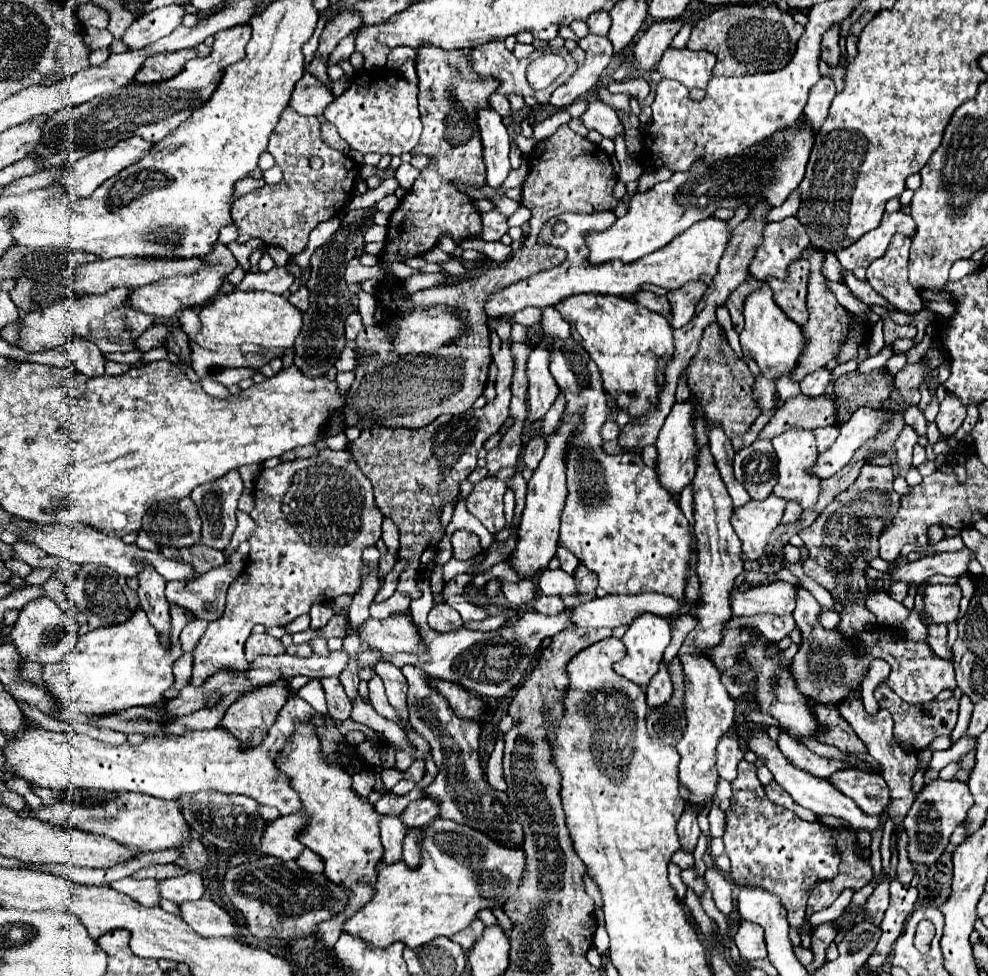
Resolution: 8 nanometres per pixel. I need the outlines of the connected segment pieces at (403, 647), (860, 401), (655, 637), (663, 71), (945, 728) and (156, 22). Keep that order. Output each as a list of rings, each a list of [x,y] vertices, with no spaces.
[[[393,614],[385,620],[369,618],[359,634],[365,648],[379,648],[385,654],[425,654],[425,642],[421,642],[419,626],[411,614]]]
[[[873,370],[869,374],[849,372],[845,378],[839,376],[835,382],[835,394],[839,396],[839,422],[849,420],[859,406],[881,408],[889,398],[889,390],[891,384],[883,376],[883,370]]]
[[[641,614],[639,618],[635,618],[629,624],[629,628],[627,628],[627,632],[625,632],[625,636],[621,640],[623,640],[625,648],[627,648],[627,656],[613,666],[615,672],[629,678],[629,680],[633,680],[639,686],[647,686],[649,680],[657,674],[663,652],[669,646],[669,640],[671,640],[671,624],[669,624],[669,620],[661,618],[661,616],[655,616],[655,614]]]
[[[689,48],[665,50],[661,62],[657,64],[657,72],[663,78],[671,78],[681,82],[687,88],[707,88],[711,80],[711,72],[717,58],[707,50],[693,52]]]
[[[879,684],[875,688],[875,700],[879,702],[879,706],[887,708],[893,716],[895,722],[895,742],[909,752],[917,752],[925,746],[929,746],[937,736],[947,736],[951,734],[951,730],[955,728],[957,722],[957,712],[959,712],[959,700],[957,698],[949,698],[949,700],[931,700],[925,704],[907,704],[903,702],[893,690],[889,690],[889,686]]]
[[[171,4],[157,8],[149,14],[143,14],[133,20],[133,24],[127,28],[123,42],[129,46],[129,50],[139,50],[155,40],[169,36],[175,28],[181,26],[183,16],[185,16],[185,6],[183,4]]]

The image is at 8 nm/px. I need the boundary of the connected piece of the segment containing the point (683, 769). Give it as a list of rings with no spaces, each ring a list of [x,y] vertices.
[[[703,446],[699,456],[697,456],[697,474],[693,478],[693,514],[695,514],[695,536],[697,536],[697,554],[699,554],[699,562],[697,562],[697,574],[701,580],[701,602],[703,606],[697,608],[695,616],[699,618],[699,626],[695,630],[689,632],[683,648],[679,650],[679,658],[683,662],[683,672],[685,672],[685,714],[687,714],[687,728],[683,732],[683,740],[677,744],[677,752],[681,756],[679,762],[679,782],[683,782],[689,790],[691,790],[691,798],[687,802],[691,804],[699,804],[703,806],[707,802],[707,798],[715,796],[715,786],[717,786],[717,768],[715,768],[715,750],[717,750],[717,742],[719,738],[735,724],[735,704],[731,700],[731,696],[727,694],[723,682],[721,682],[721,674],[717,672],[715,664],[709,660],[709,650],[711,646],[719,644],[721,640],[721,628],[723,622],[731,618],[731,606],[729,606],[729,592],[735,584],[735,578],[743,572],[743,564],[745,558],[741,558],[741,540],[737,538],[733,526],[731,526],[731,514],[733,514],[733,504],[729,498],[729,492],[725,490],[725,484],[721,482],[721,478],[717,478],[717,466],[713,466],[713,454],[709,454],[709,446]]]

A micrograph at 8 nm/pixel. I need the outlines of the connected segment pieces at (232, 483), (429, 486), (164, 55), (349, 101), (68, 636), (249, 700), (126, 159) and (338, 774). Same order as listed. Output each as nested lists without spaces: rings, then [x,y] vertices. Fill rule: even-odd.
[[[233,470],[229,474],[225,474],[225,478],[217,478],[217,482],[209,482],[205,486],[197,486],[191,492],[191,500],[195,502],[195,506],[199,508],[199,516],[203,520],[203,540],[201,544],[217,548],[217,550],[225,550],[231,542],[231,534],[237,526],[235,520],[235,512],[237,512],[237,500],[243,492],[243,480],[239,476],[239,470]]]
[[[501,324],[497,328],[501,338],[501,350],[493,356],[493,364],[499,368],[495,390],[497,398],[493,404],[485,404],[481,410],[469,410],[459,416],[441,416],[429,426],[419,430],[407,428],[383,428],[375,426],[361,430],[361,436],[349,444],[355,462],[367,474],[375,490],[375,502],[383,516],[389,516],[401,534],[399,558],[409,558],[411,566],[399,576],[397,592],[409,594],[411,598],[421,598],[417,588],[417,578],[421,574],[419,558],[429,542],[439,542],[445,534],[439,512],[447,502],[457,502],[459,482],[465,480],[477,466],[477,452],[483,442],[499,432],[501,424],[509,416],[511,402],[511,380],[513,380],[513,354],[511,354],[511,326]]]
[[[199,44],[195,48],[189,50],[179,50],[179,52],[161,52],[161,54],[153,54],[145,60],[145,66],[137,72],[137,82],[143,84],[151,84],[151,82],[161,82],[167,78],[177,76],[185,64],[191,58],[205,58],[211,54],[211,48],[207,44]]]
[[[363,72],[351,80],[351,86],[327,106],[327,122],[335,124],[339,136],[361,154],[403,154],[417,146],[421,136],[421,118],[417,110],[417,86],[409,84],[399,72]]]
[[[47,596],[27,602],[21,608],[19,620],[15,622],[15,626],[11,630],[11,640],[19,648],[21,656],[25,660],[33,660],[33,662],[41,662],[41,664],[59,662],[77,644],[77,638],[79,638],[79,624],[67,612],[63,612],[53,602],[53,598],[47,598]]]
[[[289,680],[273,682],[261,686],[249,694],[241,694],[225,712],[225,718],[219,726],[233,732],[243,742],[255,746],[267,734],[267,730],[277,720],[281,706],[291,696]]]
[[[127,138],[125,142],[117,142],[109,150],[97,150],[73,162],[57,182],[67,184],[67,188],[77,196],[89,196],[105,180],[113,178],[127,166],[137,164],[151,150],[151,146],[153,144],[145,142],[143,138]]]
[[[301,724],[295,728],[293,738],[277,758],[277,766],[291,778],[291,786],[299,792],[303,808],[311,818],[301,834],[301,842],[323,858],[325,876],[343,886],[349,894],[347,912],[337,914],[329,922],[321,922],[321,926],[317,926],[317,936],[325,940],[325,946],[333,946],[341,936],[343,920],[373,898],[373,882],[377,882],[377,866],[383,856],[379,836],[379,822],[383,814],[379,814],[367,798],[361,798],[355,792],[349,772],[341,770],[341,766],[329,764],[327,758],[321,756],[321,744],[313,726]]]

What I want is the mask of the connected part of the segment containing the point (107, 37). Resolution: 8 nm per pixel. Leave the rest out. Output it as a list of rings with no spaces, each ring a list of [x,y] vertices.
[[[87,28],[85,30],[85,44],[89,46],[89,50],[109,48],[111,42],[113,42],[113,36],[111,36],[109,30],[97,30],[97,28]]]

